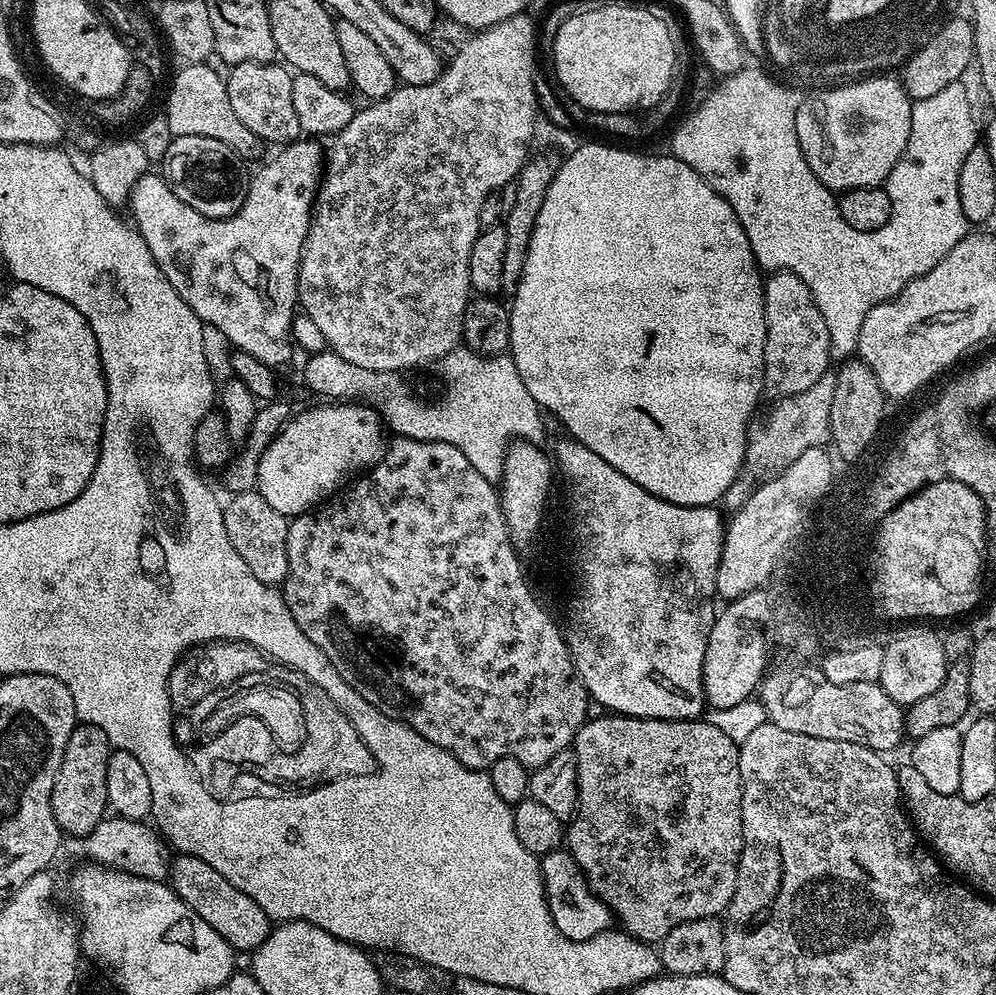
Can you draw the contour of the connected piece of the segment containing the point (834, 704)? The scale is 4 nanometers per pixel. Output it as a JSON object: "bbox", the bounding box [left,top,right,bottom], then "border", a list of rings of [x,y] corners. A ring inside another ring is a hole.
{"bbox":[758,666,906,754],"border":[[[818,666],[780,668],[765,675],[758,689],[759,696],[770,723],[782,726],[782,730],[794,730],[794,734],[858,742],[881,754],[889,754],[906,740],[905,709],[882,690],[879,682],[839,684],[830,682]]]}

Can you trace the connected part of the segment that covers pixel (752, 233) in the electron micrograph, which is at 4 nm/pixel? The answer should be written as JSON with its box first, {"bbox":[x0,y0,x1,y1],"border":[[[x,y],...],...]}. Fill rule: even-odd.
{"bbox":[671,66,978,362],"border":[[[744,66],[739,72],[725,75],[710,98],[699,101],[696,109],[680,125],[675,125],[671,155],[686,162],[690,170],[697,172],[719,196],[730,202],[734,214],[738,214],[738,222],[742,222],[742,230],[746,230],[750,250],[761,269],[793,272],[806,282],[810,294],[814,294],[814,306],[818,306],[822,318],[826,318],[833,361],[843,362],[853,355],[864,315],[871,308],[897,296],[910,281],[929,272],[963,236],[969,235],[970,223],[958,198],[958,176],[962,162],[978,144],[978,124],[976,128],[972,104],[964,86],[957,82],[945,86],[931,98],[913,103],[906,150],[886,181],[892,213],[886,226],[873,232],[859,232],[846,226],[840,217],[837,197],[832,189],[818,182],[802,154],[796,133],[801,93],[775,84],[766,73]]]}

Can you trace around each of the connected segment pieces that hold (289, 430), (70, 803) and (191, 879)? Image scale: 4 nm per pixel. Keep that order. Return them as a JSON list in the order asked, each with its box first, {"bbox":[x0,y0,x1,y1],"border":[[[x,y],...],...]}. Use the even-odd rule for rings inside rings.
[{"bbox":[255,402,389,518],"border":[[[328,402],[324,404],[326,405],[325,408],[312,408],[309,412],[302,413],[301,416],[299,413],[299,415],[285,424],[284,429],[274,438],[274,442],[270,442],[266,446],[266,454],[262,454],[262,458],[258,462],[255,491],[260,492],[262,498],[266,498],[266,502],[270,502],[270,506],[274,506],[274,510],[278,510],[278,514],[291,518],[294,516],[301,516],[303,512],[313,511],[317,506],[325,503],[329,498],[335,497],[337,493],[341,491],[342,485],[340,485],[340,483],[342,483],[347,476],[353,475],[352,477],[355,477],[357,474],[367,473],[369,470],[375,468],[377,464],[383,462],[384,451],[388,449],[389,445],[389,441],[387,439],[384,440],[384,432],[386,433],[384,418],[375,407],[368,406],[370,408],[363,408],[360,404],[363,403]]]},{"bbox":[52,723,110,838],"border":[[[77,723],[66,744],[65,754],[62,755],[52,794],[54,818],[65,837],[87,838],[100,820],[105,819],[110,808],[106,788],[106,764],[109,753],[110,745],[106,734],[102,734],[98,726]]]},{"bbox":[170,854,274,954],"border":[[[183,854],[175,858],[177,860],[173,859],[170,864],[170,887],[178,894],[178,898],[186,902],[186,906],[190,906],[190,910],[194,910],[194,914],[198,914],[198,918],[202,918],[202,922],[210,922],[210,926],[214,926],[214,930],[218,930],[218,934],[222,934],[225,942],[237,953],[251,954],[262,946],[262,942],[266,942],[266,938],[272,933],[274,921],[266,914],[266,910],[262,910],[262,906],[258,906],[258,902],[254,902],[254,898],[242,894],[238,886],[230,886],[230,882],[226,882],[226,878],[218,874],[218,870],[206,866],[202,858]]]}]

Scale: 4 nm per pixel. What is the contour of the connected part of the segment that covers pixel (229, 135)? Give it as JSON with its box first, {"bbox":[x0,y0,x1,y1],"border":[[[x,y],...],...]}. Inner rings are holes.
{"bbox":[166,63,262,162],"border":[[[185,63],[184,69],[172,80],[172,89],[168,92],[166,115],[173,136],[201,136],[218,138],[234,150],[241,160],[251,162],[256,151],[262,148],[262,141],[240,121],[230,107],[230,94],[226,94],[225,77],[211,68],[211,63]]]}

